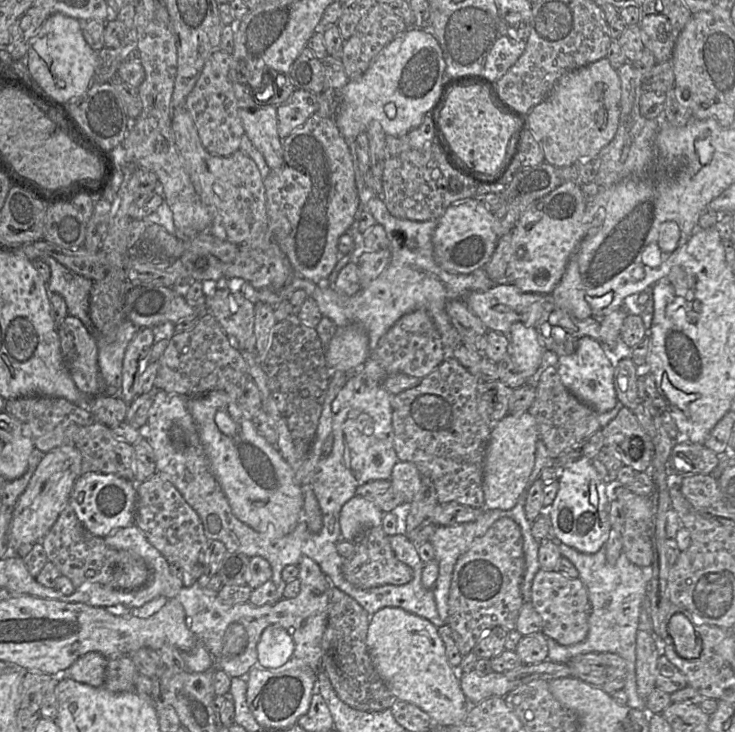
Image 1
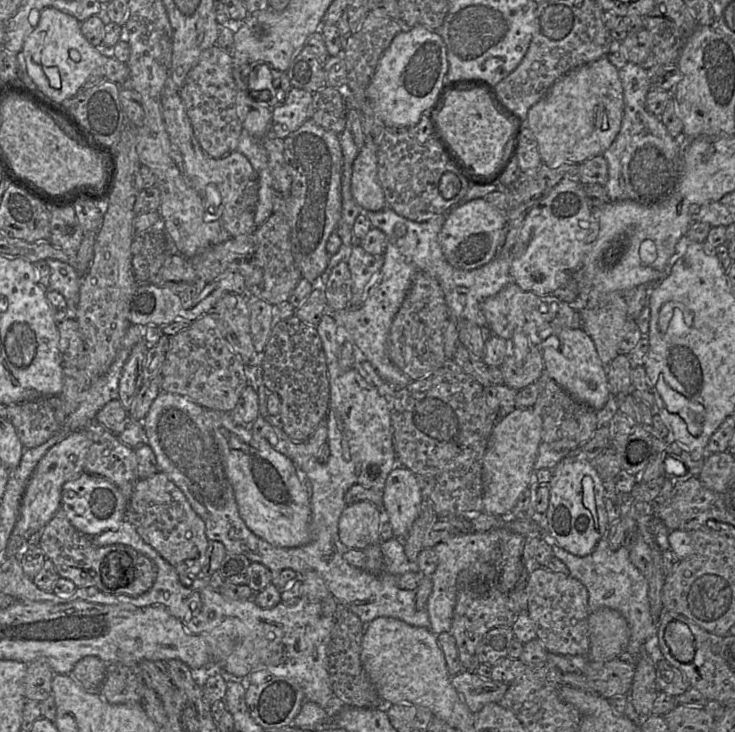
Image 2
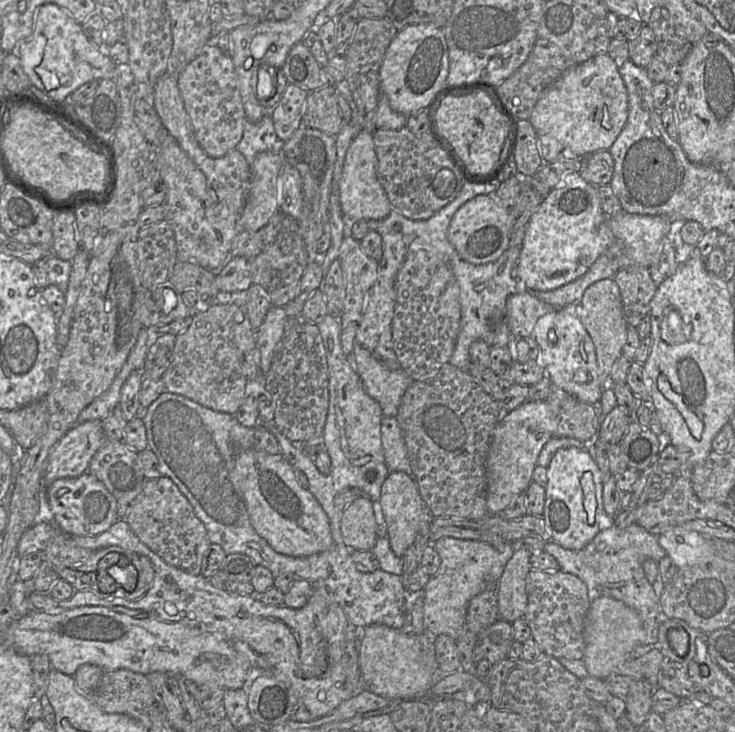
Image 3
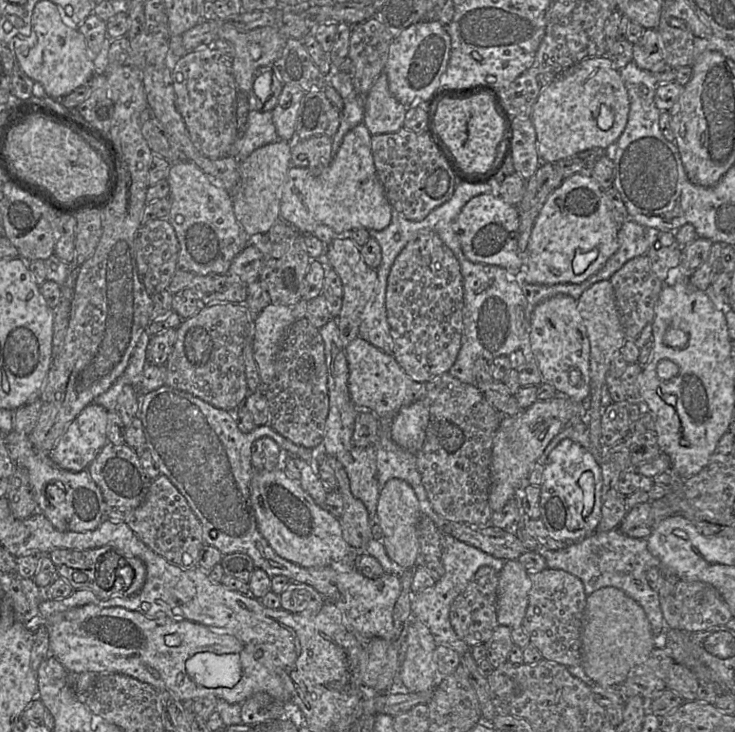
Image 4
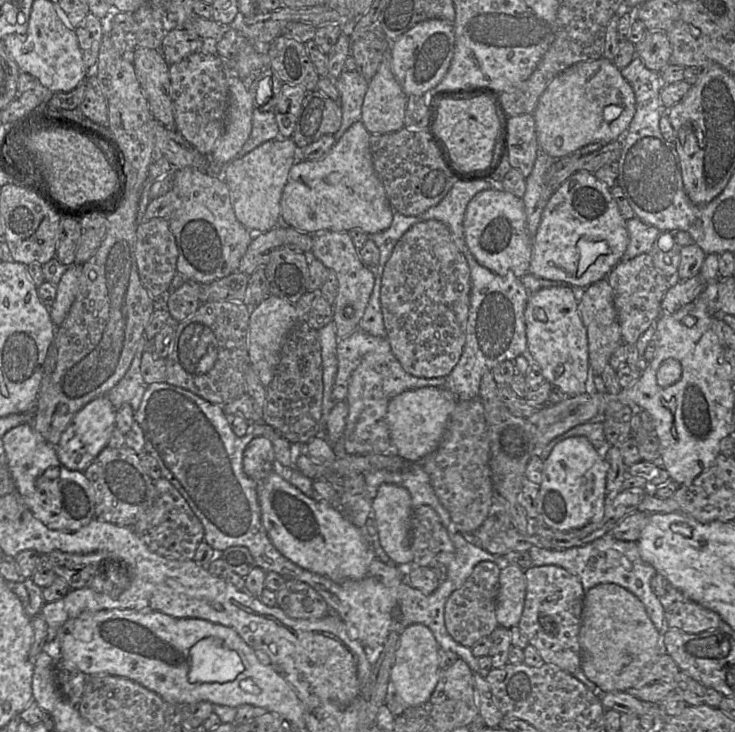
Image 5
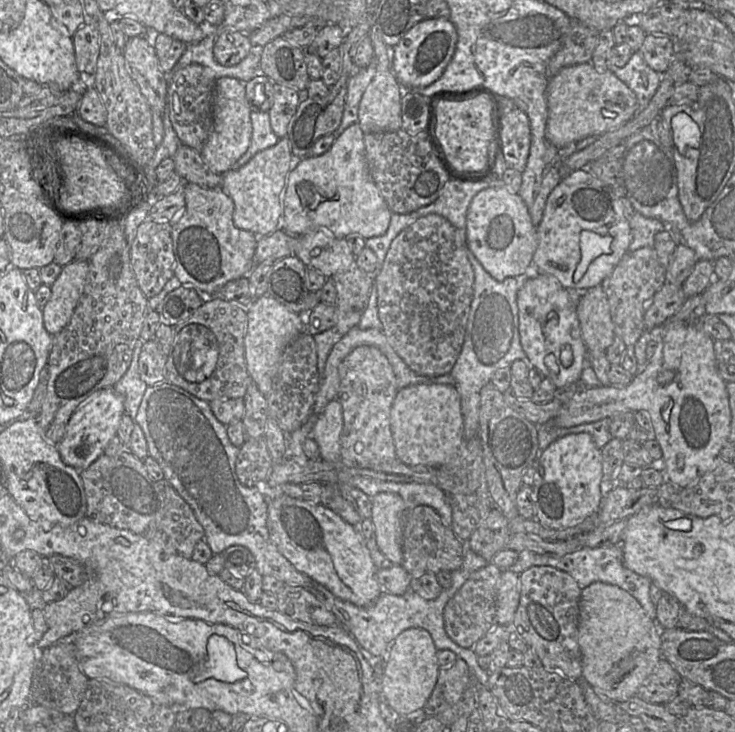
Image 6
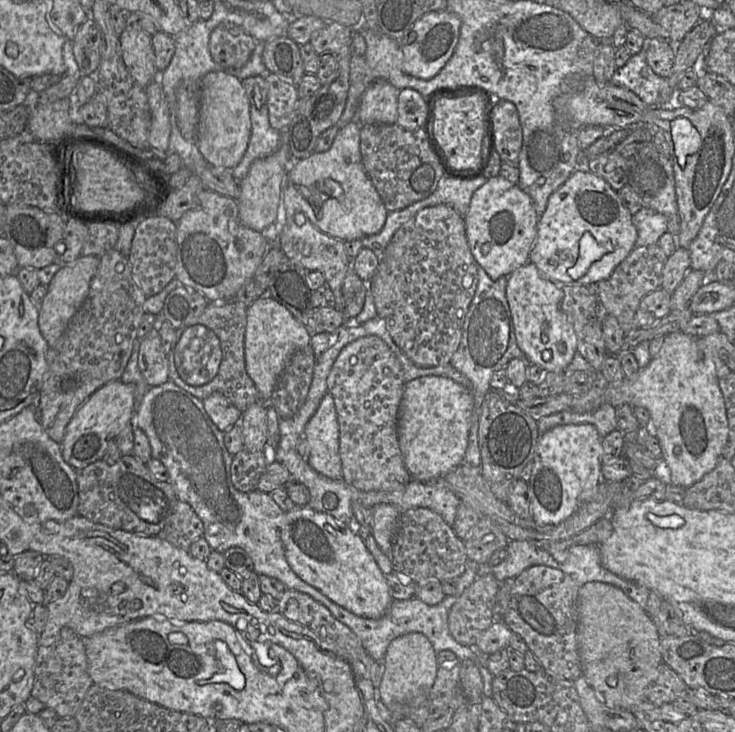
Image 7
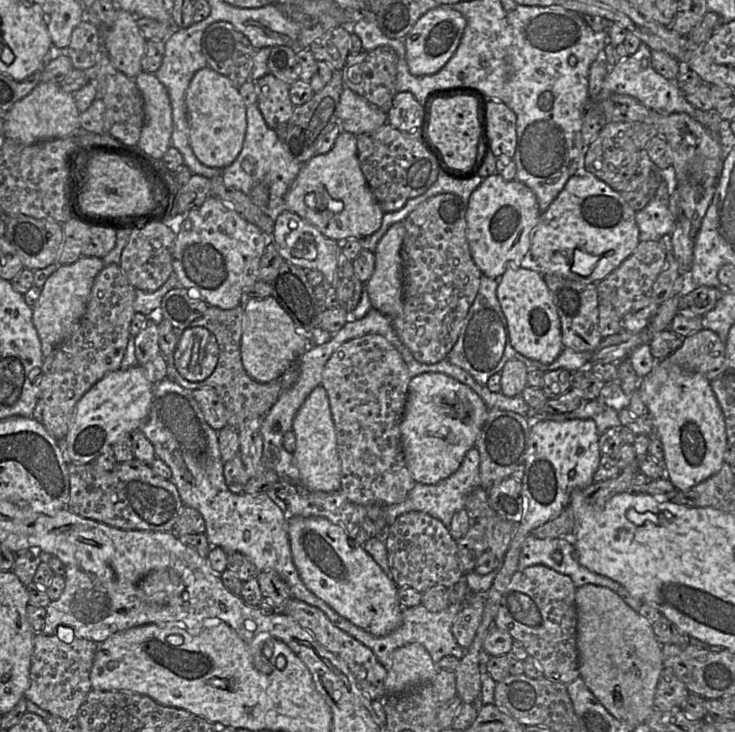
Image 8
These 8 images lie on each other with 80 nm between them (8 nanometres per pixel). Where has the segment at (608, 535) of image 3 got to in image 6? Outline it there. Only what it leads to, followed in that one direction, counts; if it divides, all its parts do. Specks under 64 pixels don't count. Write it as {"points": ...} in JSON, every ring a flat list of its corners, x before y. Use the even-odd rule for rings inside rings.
{"points":[[620,544,583,547,562,557,552,557,547,554,523,550,518,553,516,562,509,569,517,574,521,574,532,566,551,566,565,571,577,581,581,590,597,581,616,585,631,594,641,604,650,618,656,619,657,606,653,604,650,598,652,581,650,578,637,574,625,567,623,550]]}

